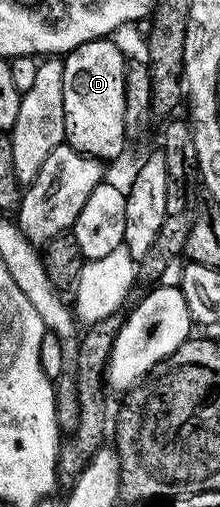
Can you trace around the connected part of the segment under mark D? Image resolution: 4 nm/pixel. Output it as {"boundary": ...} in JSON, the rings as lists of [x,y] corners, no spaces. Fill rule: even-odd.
{"boundary":[[[95,39],[61,58],[62,110],[65,140],[88,157],[107,159],[122,149],[125,127],[125,75],[127,60],[110,39]]]}

